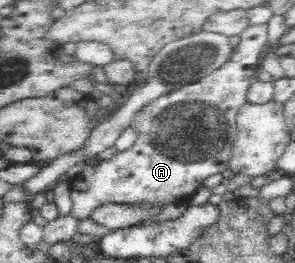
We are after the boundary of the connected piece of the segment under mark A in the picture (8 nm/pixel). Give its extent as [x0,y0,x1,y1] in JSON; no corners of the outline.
[69,24,267,220]

